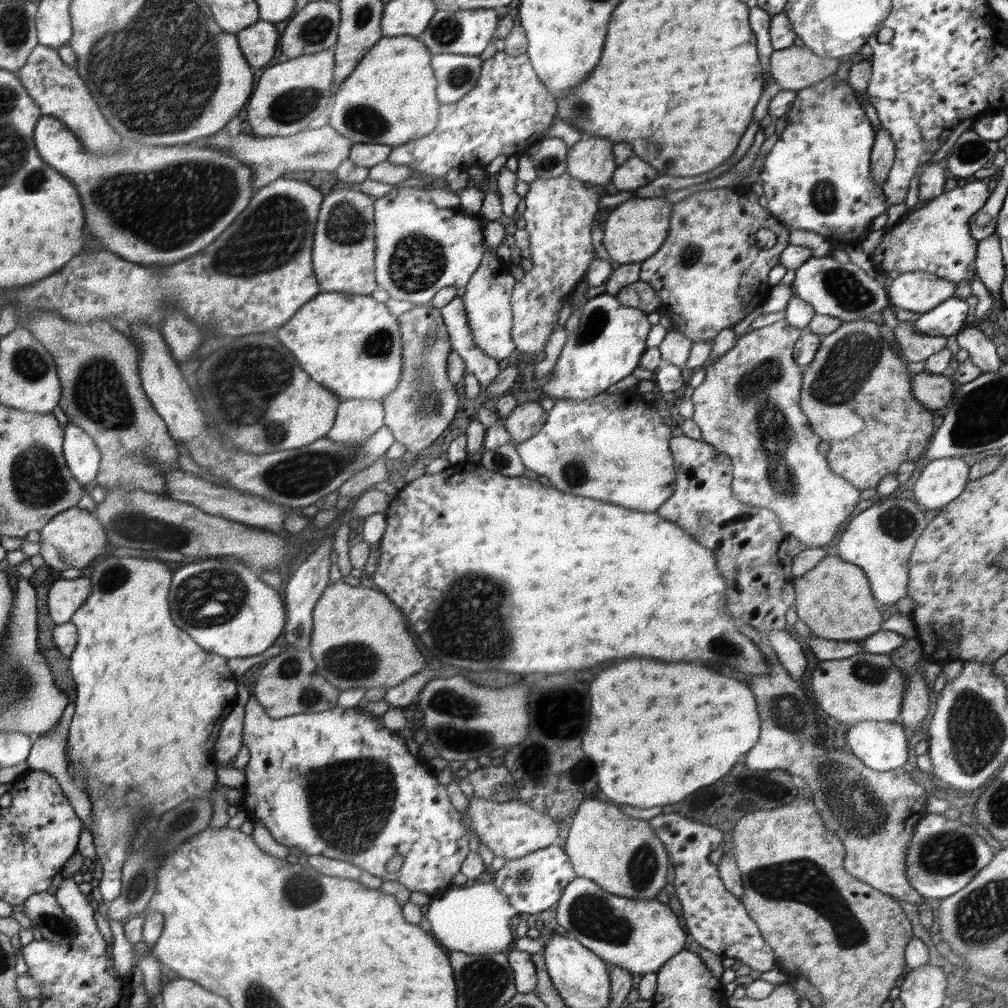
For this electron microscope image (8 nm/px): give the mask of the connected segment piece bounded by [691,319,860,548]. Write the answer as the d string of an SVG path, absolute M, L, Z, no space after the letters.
M778 320L771 326L764 326L760 329L754 329L750 333L742 335L726 354L723 354L718 361L711 363L706 369L706 377L704 382L692 390L691 401L694 403L694 414L691 418L701 430L701 440L710 443L716 450L727 454L731 458L733 464L733 481L731 482L731 491L733 497L747 505L754 505L760 508L772 510L781 520L780 526L789 539L798 538L800 542L804 542L807 548L822 548L826 546L836 532L840 530L840 525L848 520L850 513L856 508L860 502L860 490L852 486L845 478L834 474L827 463L823 440L814 434L811 424L808 422L807 416L800 410L800 392L802 385L803 369L796 364L794 360L794 347L796 341L800 338L802 330L790 326L786 320Z

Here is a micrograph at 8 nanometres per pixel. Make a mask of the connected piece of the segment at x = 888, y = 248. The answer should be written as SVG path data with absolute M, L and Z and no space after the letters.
M973 180L964 187L942 193L922 208L907 212L897 225L885 232L870 262L884 275L892 271L925 271L954 284L971 281L975 273L978 241L970 234L970 220L986 204L991 191L986 183Z

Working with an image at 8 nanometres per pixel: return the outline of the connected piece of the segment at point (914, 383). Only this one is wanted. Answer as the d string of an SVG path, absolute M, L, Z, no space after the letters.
M920 372L910 378L910 390L927 409L932 411L949 407L955 394L955 388L943 374Z

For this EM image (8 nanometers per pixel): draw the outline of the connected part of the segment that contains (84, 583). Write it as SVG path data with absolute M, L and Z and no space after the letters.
M88 573L76 579L60 578L52 583L47 596L50 618L61 625L71 621L93 592L92 579Z

